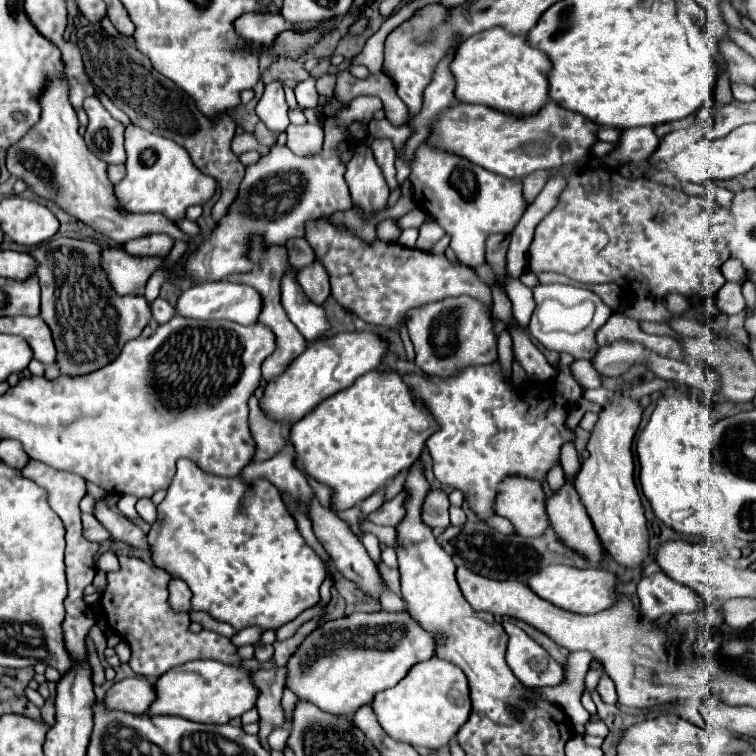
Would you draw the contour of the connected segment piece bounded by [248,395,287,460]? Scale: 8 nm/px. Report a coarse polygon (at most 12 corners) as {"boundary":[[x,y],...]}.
{"boundary":[[254,395],[248,406],[255,460],[287,446],[281,422],[266,417]]}

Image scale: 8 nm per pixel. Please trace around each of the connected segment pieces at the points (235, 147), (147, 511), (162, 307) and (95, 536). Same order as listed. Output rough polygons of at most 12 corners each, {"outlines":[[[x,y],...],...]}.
{"outlines":[[[237,134],[231,150],[239,156],[247,150],[267,152],[253,134]],[[151,498],[137,500],[137,512],[153,524],[157,508]],[[163,298],[151,304],[151,314],[165,324],[175,314],[175,308]],[[83,514],[83,536],[91,542],[111,534],[93,514]]]}

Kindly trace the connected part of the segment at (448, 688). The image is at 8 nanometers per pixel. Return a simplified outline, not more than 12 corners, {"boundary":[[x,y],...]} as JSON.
{"boundary":[[435,658],[373,698],[383,730],[437,750],[469,718],[463,670]]}

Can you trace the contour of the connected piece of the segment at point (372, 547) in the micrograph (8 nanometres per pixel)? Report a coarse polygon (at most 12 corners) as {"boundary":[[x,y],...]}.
{"boundary":[[363,534],[361,542],[371,560],[381,564],[379,540],[375,534]]}

